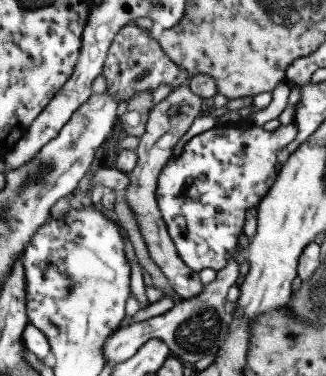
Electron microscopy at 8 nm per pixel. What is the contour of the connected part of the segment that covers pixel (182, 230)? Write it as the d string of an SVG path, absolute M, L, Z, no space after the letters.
M290 123L287 125L280 125L272 131L262 130L262 127L249 126L248 130L238 130L238 125L228 127L228 128L216 128L206 130L198 135L193 136L183 147L181 156L176 156L176 158L170 158L168 160L165 168L160 172L158 176L158 186L156 186L156 200L164 219L166 222L166 228L168 234L171 236L172 242L174 242L178 256L184 261L184 263L192 271L200 273L204 268L212 268L213 270L221 270L228 265L228 260L232 258L235 254L236 246L238 246L238 236L243 233L243 228L245 224L246 212L249 208L257 208L259 202L268 194L268 190L273 186L277 171L274 166L278 164L278 152L286 148L294 138L298 136L298 127L296 123Z

